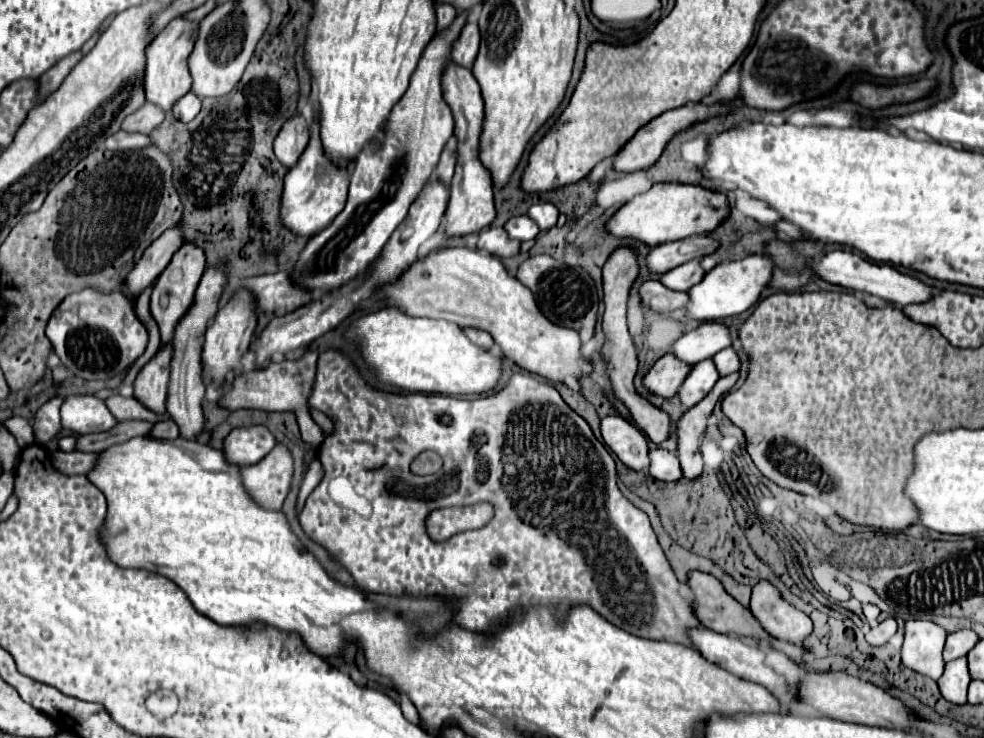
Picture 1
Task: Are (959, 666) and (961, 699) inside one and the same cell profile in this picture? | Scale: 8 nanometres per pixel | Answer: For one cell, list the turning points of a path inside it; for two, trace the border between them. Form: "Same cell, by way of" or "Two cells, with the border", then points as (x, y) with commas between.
Same cell, by way of (950, 676)

